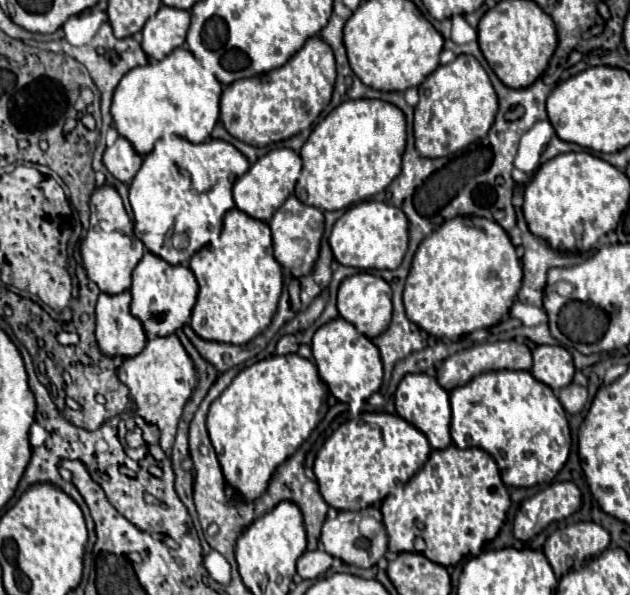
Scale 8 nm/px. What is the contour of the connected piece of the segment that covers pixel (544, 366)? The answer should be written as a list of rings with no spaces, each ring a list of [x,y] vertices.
[[[536,346],[534,352],[534,364],[532,364],[532,376],[550,386],[552,390],[560,390],[568,386],[574,378],[574,364],[572,356],[562,346]]]

